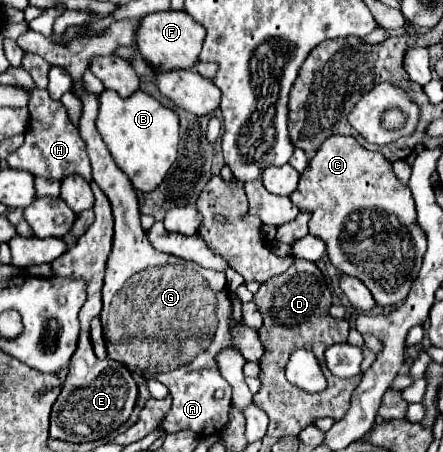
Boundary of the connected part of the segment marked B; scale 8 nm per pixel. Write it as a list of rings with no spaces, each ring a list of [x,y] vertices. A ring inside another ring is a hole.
[[[104,90],[100,94],[96,128],[112,152],[118,168],[128,174],[134,188],[140,192],[156,190],[178,156],[178,114],[142,90],[134,92],[130,98],[118,96],[114,90]]]

